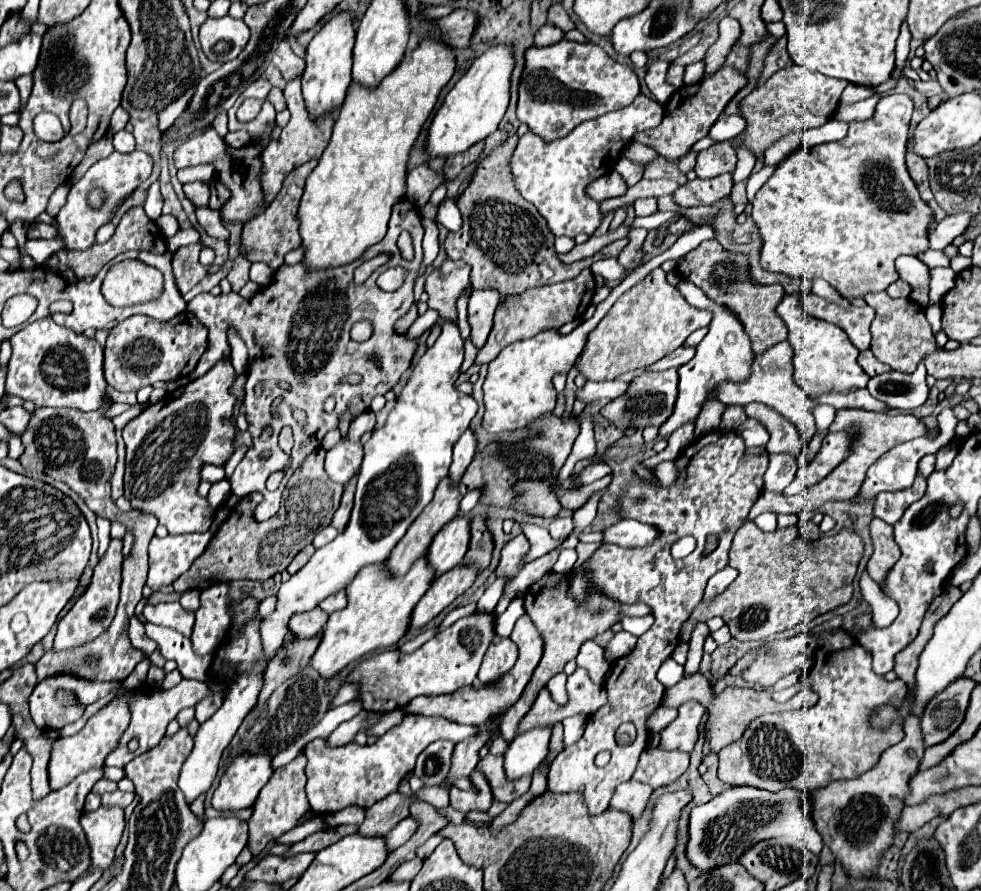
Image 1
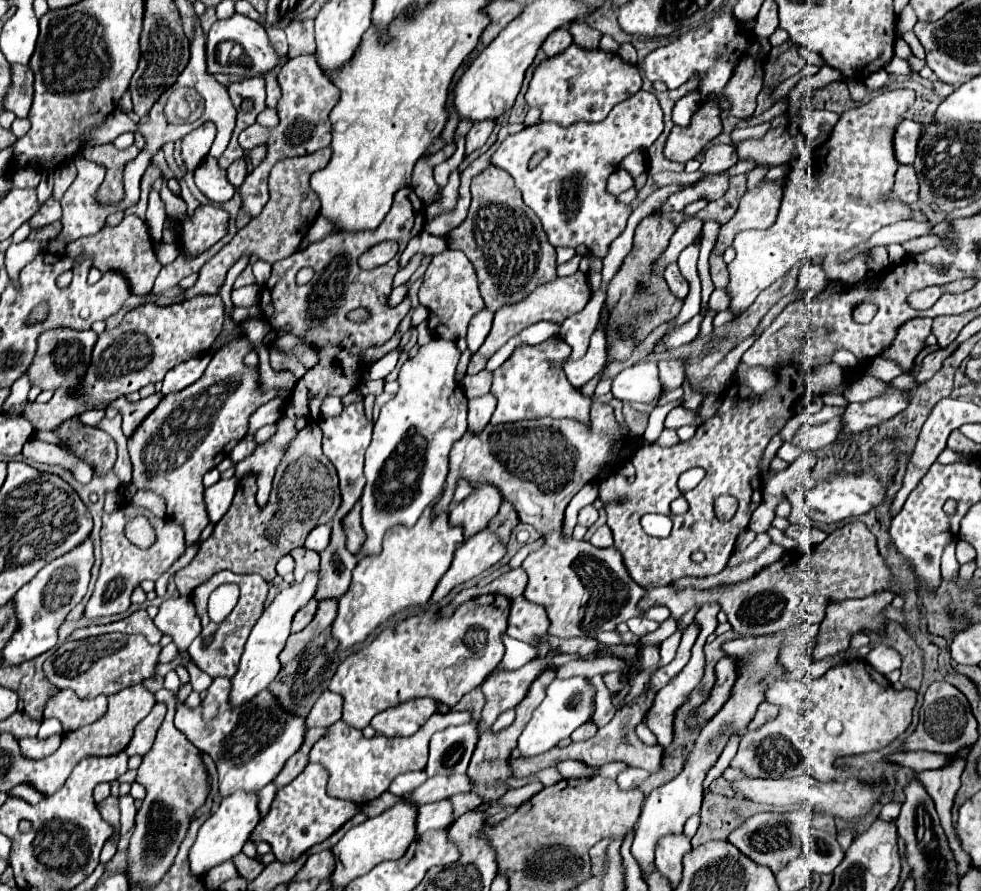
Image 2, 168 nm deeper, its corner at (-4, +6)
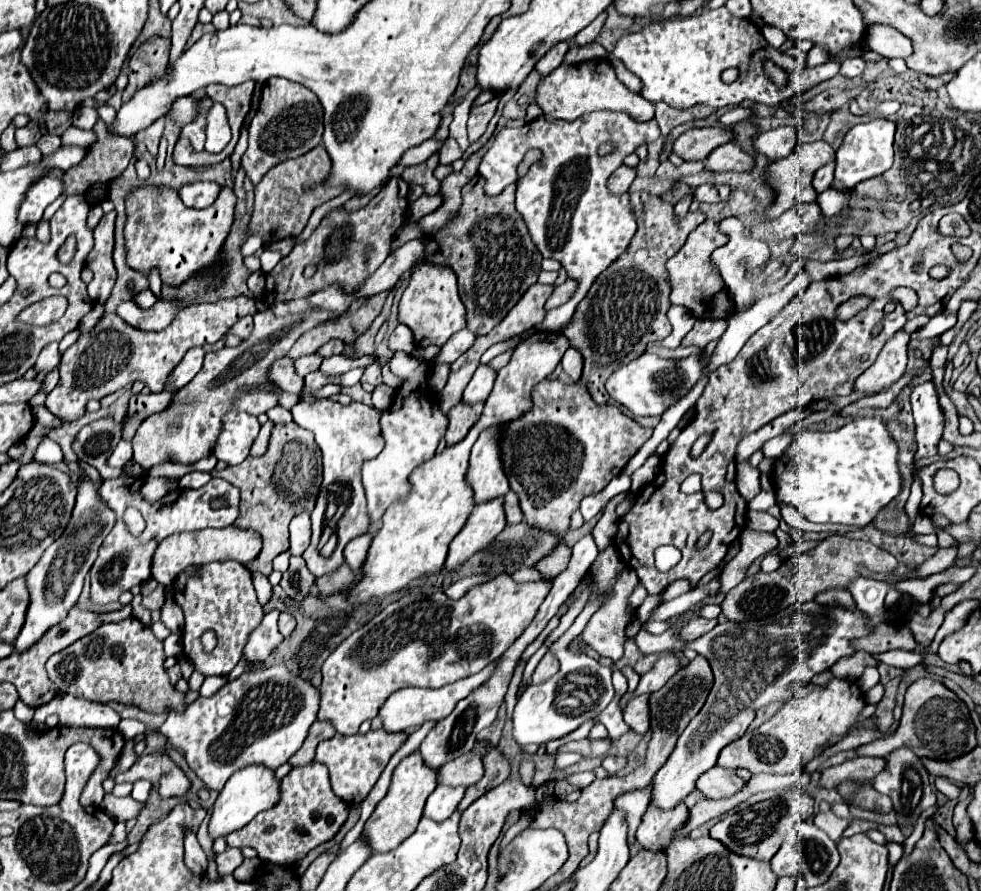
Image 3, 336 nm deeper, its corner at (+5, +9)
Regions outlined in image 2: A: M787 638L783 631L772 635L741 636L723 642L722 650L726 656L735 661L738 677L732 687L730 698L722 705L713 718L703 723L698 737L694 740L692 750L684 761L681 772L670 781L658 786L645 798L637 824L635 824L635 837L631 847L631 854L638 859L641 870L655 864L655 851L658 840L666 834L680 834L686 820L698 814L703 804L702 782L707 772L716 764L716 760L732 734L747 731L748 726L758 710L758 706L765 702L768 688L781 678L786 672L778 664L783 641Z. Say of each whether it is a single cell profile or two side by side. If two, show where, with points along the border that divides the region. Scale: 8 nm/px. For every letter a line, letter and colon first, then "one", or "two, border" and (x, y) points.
A: one

